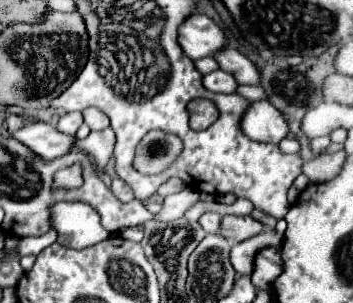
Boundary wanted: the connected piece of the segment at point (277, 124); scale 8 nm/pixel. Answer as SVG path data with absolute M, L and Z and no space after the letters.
M267 100L249 102L245 116L241 118L241 130L255 142L277 144L289 132L285 118Z

